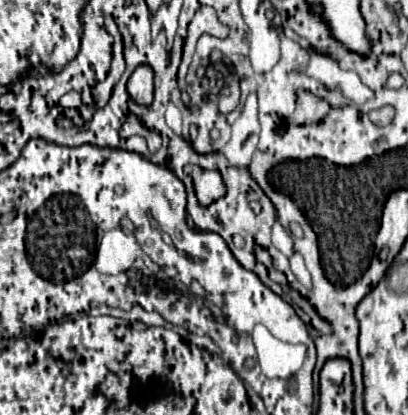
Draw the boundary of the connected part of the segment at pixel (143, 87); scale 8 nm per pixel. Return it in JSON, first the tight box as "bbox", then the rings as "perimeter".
{"bbox":[128,66,154,106],"perimeter":[[[138,66],[130,80],[128,80],[128,94],[134,102],[142,104],[142,106],[148,106],[152,104],[152,92],[154,92],[154,86],[152,86],[152,68],[150,66]]]}

